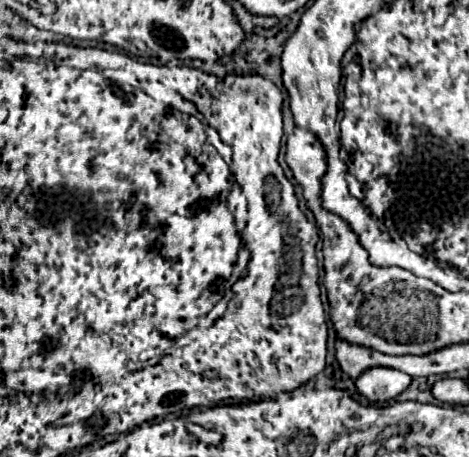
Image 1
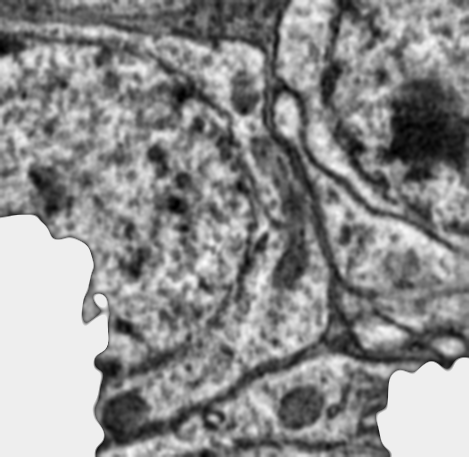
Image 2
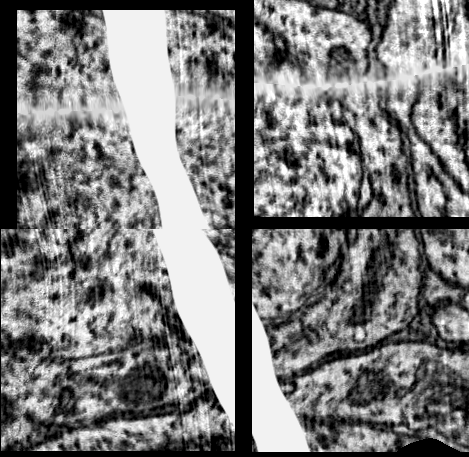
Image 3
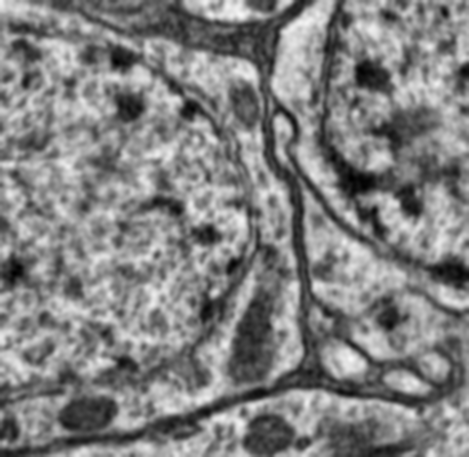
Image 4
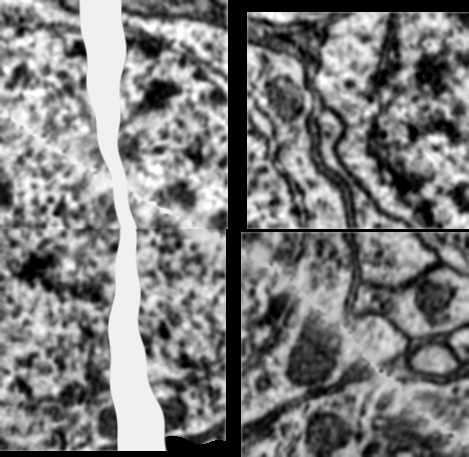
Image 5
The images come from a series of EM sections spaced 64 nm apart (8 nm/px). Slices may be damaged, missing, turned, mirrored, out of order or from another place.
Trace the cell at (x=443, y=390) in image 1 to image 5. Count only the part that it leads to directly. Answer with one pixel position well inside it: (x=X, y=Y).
(x=437, y=359)

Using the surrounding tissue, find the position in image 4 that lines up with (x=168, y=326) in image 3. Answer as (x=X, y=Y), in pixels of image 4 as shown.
(x=118, y=361)

